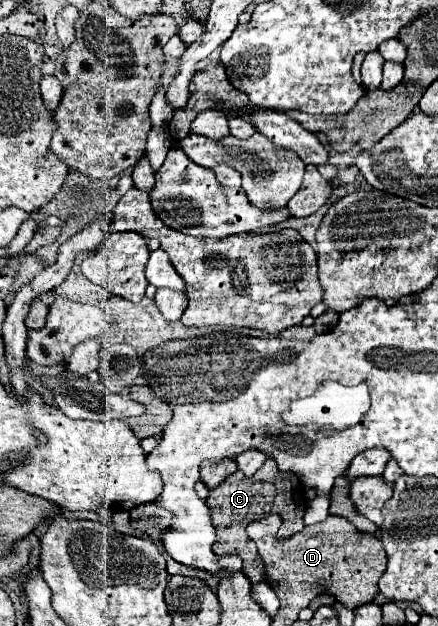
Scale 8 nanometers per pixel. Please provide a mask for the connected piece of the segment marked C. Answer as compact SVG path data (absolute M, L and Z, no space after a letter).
M267 458L267 462L251 478L243 476L239 470L235 474L231 474L217 490L209 492L207 506L211 510L213 526L217 530L213 552L241 556L243 558L243 574L251 582L265 582L265 564L257 552L255 542L245 532L247 524L255 522L259 518L265 518L267 514L279 514L283 520L283 524L279 528L281 538L291 538L293 534L297 534L305 528L303 514L307 508L307 498L305 498L303 486L295 474L285 474L285 472L277 470L277 464L273 464L271 458Z

